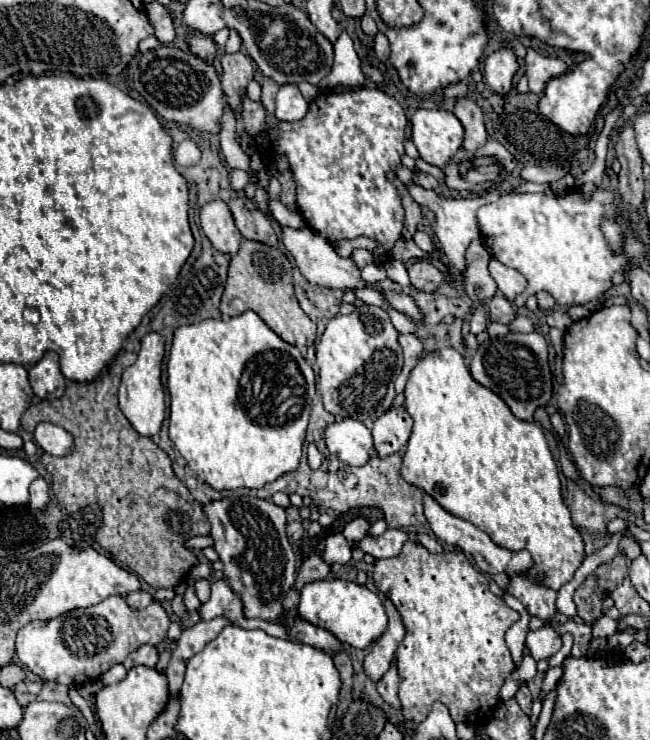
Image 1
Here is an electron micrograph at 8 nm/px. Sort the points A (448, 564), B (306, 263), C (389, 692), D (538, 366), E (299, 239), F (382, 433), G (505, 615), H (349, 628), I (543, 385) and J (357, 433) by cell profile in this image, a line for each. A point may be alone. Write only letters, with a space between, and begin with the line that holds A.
A G
B E
C
D I
F
H
J

